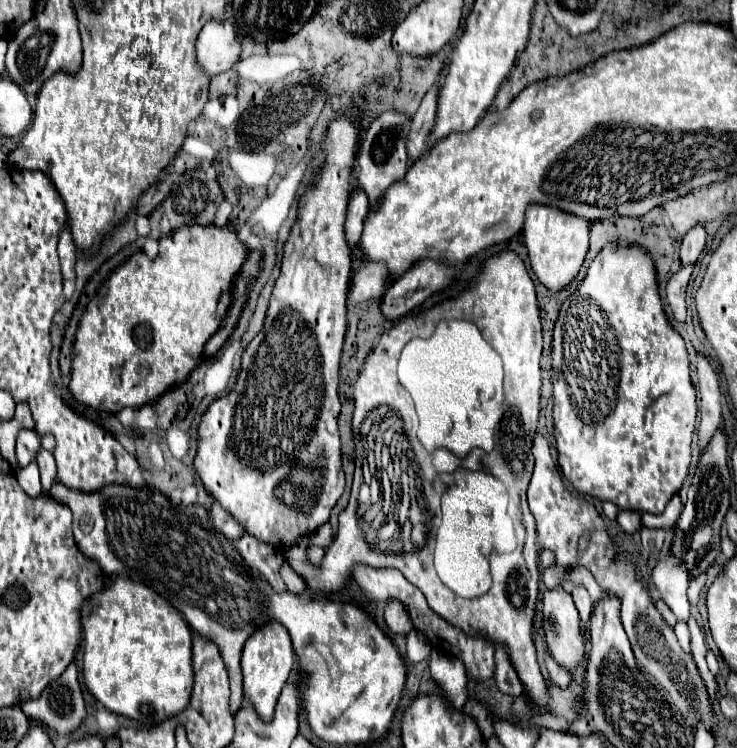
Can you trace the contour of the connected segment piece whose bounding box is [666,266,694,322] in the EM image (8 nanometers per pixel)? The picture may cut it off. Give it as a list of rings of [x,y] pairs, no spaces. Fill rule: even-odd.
[[[682,266],[676,274],[672,274],[672,278],[666,286],[666,298],[668,298],[668,304],[670,304],[670,308],[672,308],[678,322],[684,322],[684,318],[686,318],[684,294],[686,294],[686,286],[688,286],[692,268],[694,266]]]

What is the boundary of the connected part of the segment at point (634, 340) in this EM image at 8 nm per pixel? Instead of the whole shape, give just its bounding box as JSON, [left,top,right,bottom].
[552,244,696,514]

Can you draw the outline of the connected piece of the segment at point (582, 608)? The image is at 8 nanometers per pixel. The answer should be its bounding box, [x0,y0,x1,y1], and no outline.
[572,588,594,630]

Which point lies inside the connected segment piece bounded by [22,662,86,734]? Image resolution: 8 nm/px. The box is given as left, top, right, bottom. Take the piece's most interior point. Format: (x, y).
(61, 706)

